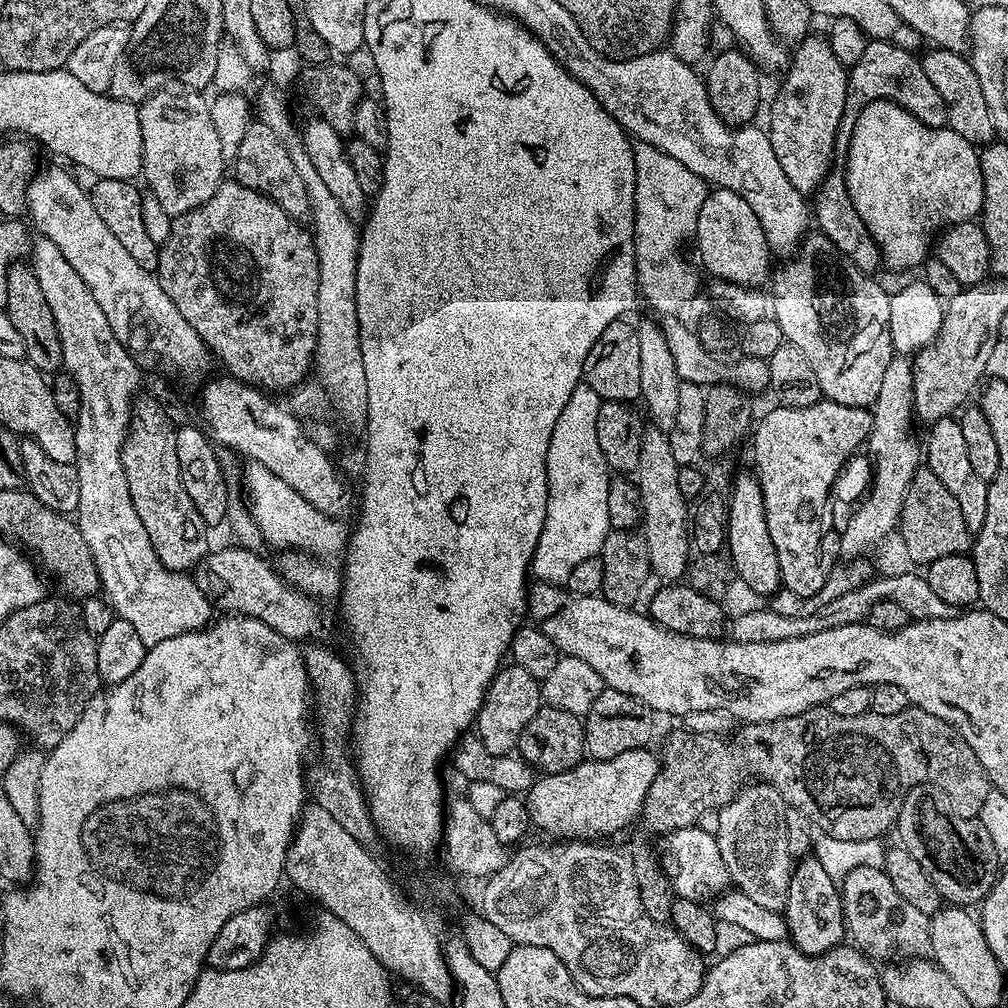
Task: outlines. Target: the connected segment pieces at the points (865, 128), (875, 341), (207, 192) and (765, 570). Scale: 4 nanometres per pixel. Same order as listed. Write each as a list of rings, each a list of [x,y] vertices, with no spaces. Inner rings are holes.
[[[877,98],[861,107],[846,144],[848,161],[842,167],[844,187],[848,189],[850,202],[858,218],[862,218],[867,226],[885,265],[889,264],[892,268],[923,265],[929,259],[928,247],[931,244],[933,247],[937,233],[953,224],[975,221],[981,215],[984,179],[980,169],[980,153],[973,144],[966,142],[966,138],[954,134],[952,128],[931,128],[907,112],[897,101]]]
[[[818,230],[809,231],[794,258],[781,264],[784,265],[770,276],[770,312],[778,326],[782,326],[785,341],[798,346],[810,361],[820,391],[827,399],[844,406],[871,409],[882,387],[886,366],[890,366],[894,355],[889,290],[854,266]]]
[[[180,90],[184,92],[156,92],[153,91],[148,99],[139,105],[142,130],[142,150],[144,151],[142,179],[148,183],[147,191],[154,197],[158,198],[158,202],[162,206],[162,210],[166,210],[166,214],[170,214],[173,218],[186,214],[190,210],[194,210],[198,206],[202,206],[202,202],[206,202],[211,198],[218,189],[222,181],[225,179],[224,167],[226,161],[222,154],[222,146],[218,143],[218,134],[214,130],[214,122],[210,118],[210,104],[206,99],[203,100],[201,93],[196,90]]]
[[[751,471],[740,472],[732,480],[732,496],[727,497],[728,502],[728,534],[726,537],[726,551],[728,559],[734,569],[738,580],[741,580],[752,592],[757,592],[765,598],[780,591],[780,571],[778,570],[778,554],[774,551],[774,542],[770,539],[770,530],[766,526],[766,506],[762,498],[760,480]]]

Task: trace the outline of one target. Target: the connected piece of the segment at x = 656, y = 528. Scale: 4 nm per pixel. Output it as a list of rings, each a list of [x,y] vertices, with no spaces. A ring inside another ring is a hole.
[[[655,426],[645,427],[642,454],[638,454],[634,479],[640,488],[640,501],[644,511],[642,531],[650,550],[650,566],[652,572],[660,575],[664,582],[679,581],[688,570],[690,504],[684,499],[682,490],[678,490],[680,467],[674,458],[674,450],[670,450],[668,433]]]

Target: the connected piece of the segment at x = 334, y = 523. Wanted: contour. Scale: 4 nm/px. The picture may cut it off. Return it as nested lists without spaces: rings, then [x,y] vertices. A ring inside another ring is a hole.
[[[255,462],[249,463],[242,472],[242,488],[243,491],[248,491],[248,509],[252,511],[252,517],[258,522],[269,545],[274,544],[282,550],[299,550],[313,554],[339,553],[345,547],[346,528],[344,532],[341,521],[310,506],[310,502],[294,486],[290,486],[290,482],[278,478],[274,470],[266,470],[266,466]]]

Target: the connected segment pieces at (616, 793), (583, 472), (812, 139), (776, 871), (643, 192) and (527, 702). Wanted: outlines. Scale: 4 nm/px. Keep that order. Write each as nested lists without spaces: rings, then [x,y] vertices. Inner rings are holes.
[[[647,747],[628,750],[608,761],[585,758],[565,772],[541,775],[526,793],[531,827],[549,832],[552,838],[600,838],[606,832],[622,831],[635,820],[637,823],[650,782],[660,769],[657,753],[648,751]]]
[[[582,382],[574,394],[570,394],[570,402],[562,406],[558,422],[554,422],[550,450],[546,450],[546,522],[536,543],[530,569],[539,583],[567,585],[570,574],[581,562],[600,555],[608,537],[610,510],[606,506],[606,494],[610,469],[606,458],[602,458],[602,446],[598,446],[598,410],[601,403],[600,395]],[[560,514],[568,514],[568,526],[558,522]]]
[[[810,34],[795,45],[766,123],[770,146],[774,146],[782,171],[790,178],[794,190],[805,194],[815,193],[833,167],[832,151],[836,148],[842,114],[850,99],[849,69],[834,58],[827,35],[816,35]]]
[[[752,782],[718,811],[716,841],[734,888],[770,911],[780,912],[794,867],[787,846],[786,805],[773,784]]]
[[[641,142],[634,147],[634,174],[634,254],[638,292],[643,299],[645,296],[660,314],[676,314],[700,288],[700,276],[684,261],[680,247],[684,240],[691,241],[695,237],[699,210],[702,209],[710,188],[703,176],[694,174],[694,170],[678,162],[678,158],[672,158],[670,154]]]
[[[511,662],[505,663],[492,679],[490,686],[486,690],[484,701],[480,707],[480,713],[476,715],[476,723],[474,725],[475,735],[480,737],[482,746],[486,746],[486,750],[490,750],[490,754],[515,753],[518,738],[522,734],[522,730],[526,730],[526,722],[530,722],[530,718],[534,718],[534,714],[538,714],[538,710],[541,707],[541,681],[536,680],[534,674],[530,674],[530,670],[522,670],[522,666]]]

